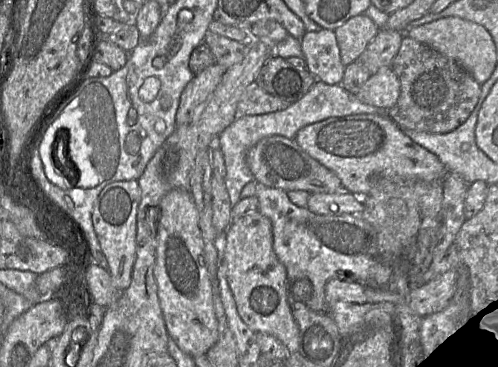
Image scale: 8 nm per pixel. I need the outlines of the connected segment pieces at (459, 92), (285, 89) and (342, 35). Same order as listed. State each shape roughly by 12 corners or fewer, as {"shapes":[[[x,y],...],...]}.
{"shapes":[[[403,34],[389,117],[445,134],[482,85],[454,60]],[[272,55],[255,83],[290,105],[317,79]],[[365,14],[334,32],[342,63],[355,62],[379,30]]]}

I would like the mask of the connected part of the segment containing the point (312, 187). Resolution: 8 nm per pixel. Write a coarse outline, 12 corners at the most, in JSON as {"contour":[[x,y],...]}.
{"contour":[[272,135],[247,154],[255,181],[335,193],[338,176],[294,139]]}

